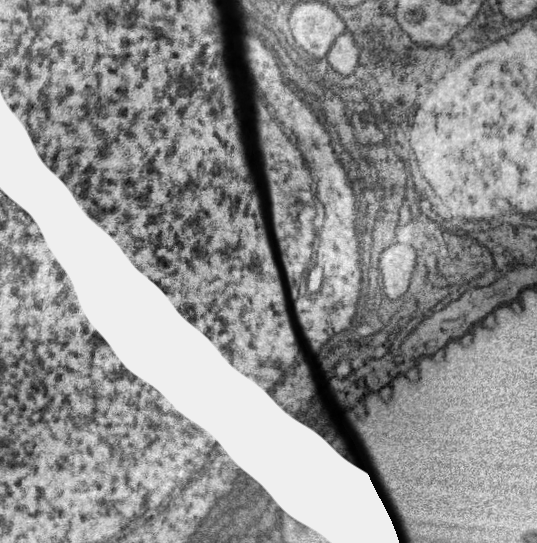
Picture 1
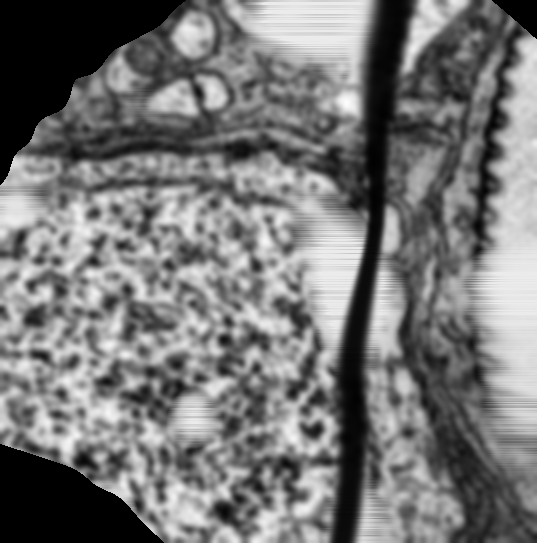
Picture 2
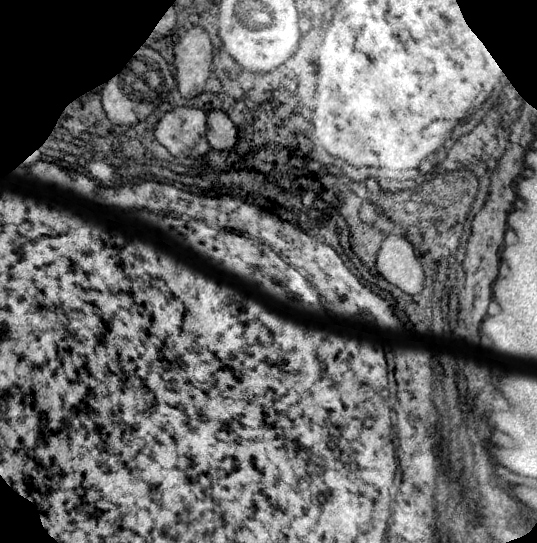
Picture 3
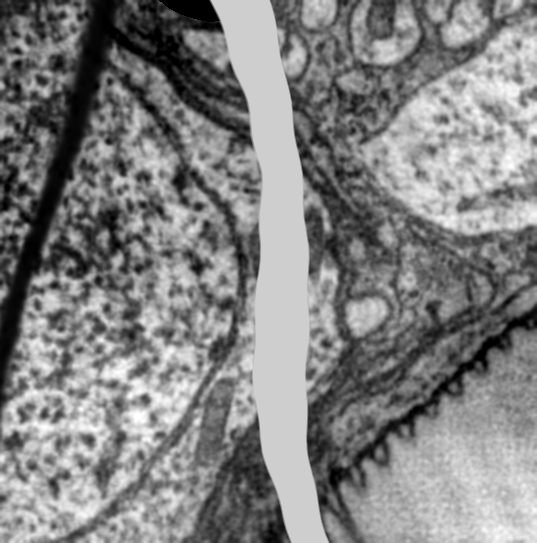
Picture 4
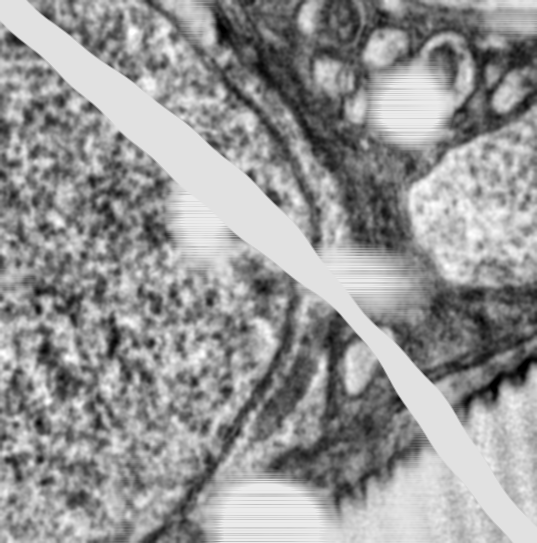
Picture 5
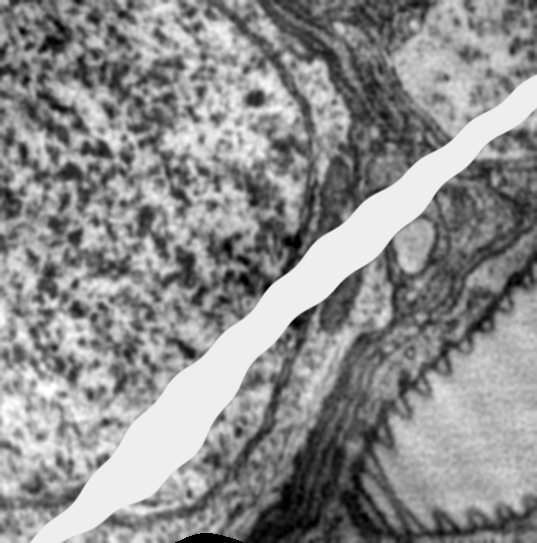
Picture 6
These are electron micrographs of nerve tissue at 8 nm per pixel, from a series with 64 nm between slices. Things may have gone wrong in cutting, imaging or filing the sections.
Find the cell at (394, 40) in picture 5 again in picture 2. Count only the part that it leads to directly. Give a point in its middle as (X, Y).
(193, 37)

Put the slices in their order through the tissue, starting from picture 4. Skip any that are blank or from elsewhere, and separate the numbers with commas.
4, 2, 6, 5, 3, 1

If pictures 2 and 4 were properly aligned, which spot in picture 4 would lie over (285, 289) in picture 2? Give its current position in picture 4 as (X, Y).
(154, 259)

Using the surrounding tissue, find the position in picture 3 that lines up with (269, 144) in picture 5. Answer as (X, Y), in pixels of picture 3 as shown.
(179, 223)

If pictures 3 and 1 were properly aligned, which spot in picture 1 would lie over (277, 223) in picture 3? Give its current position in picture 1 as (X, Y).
(337, 155)

